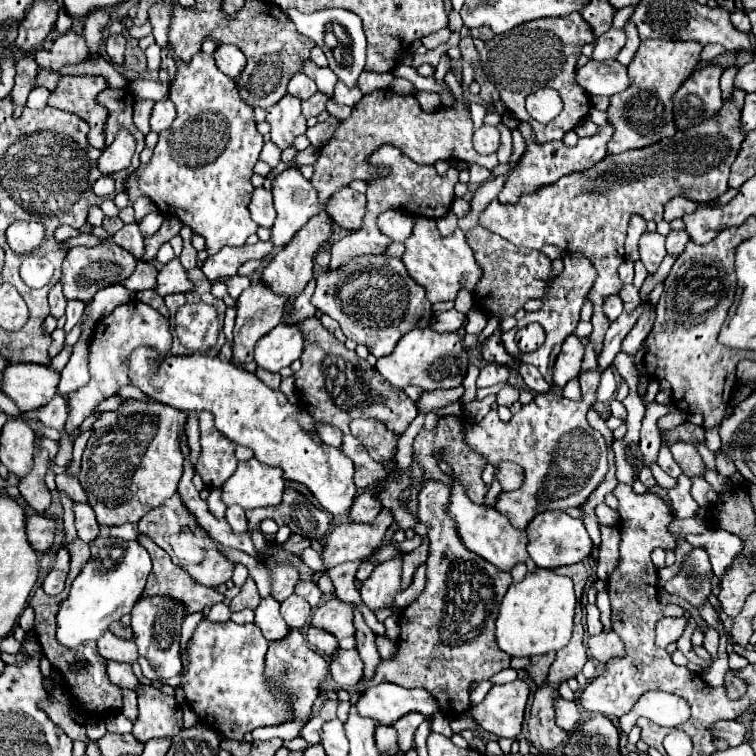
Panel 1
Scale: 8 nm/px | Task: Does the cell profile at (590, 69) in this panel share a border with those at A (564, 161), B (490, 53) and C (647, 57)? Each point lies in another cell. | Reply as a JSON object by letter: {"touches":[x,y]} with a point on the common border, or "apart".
{"A":"apart","B":{"touches":[578,85]},"C":{"touches":[626,87]}}

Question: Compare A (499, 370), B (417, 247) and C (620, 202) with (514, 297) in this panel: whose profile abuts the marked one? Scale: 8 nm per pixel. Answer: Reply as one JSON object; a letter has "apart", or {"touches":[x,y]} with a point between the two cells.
{"A":"apart","B":{"touches":[475,260]},"C":{"touches":[506,239]}}

